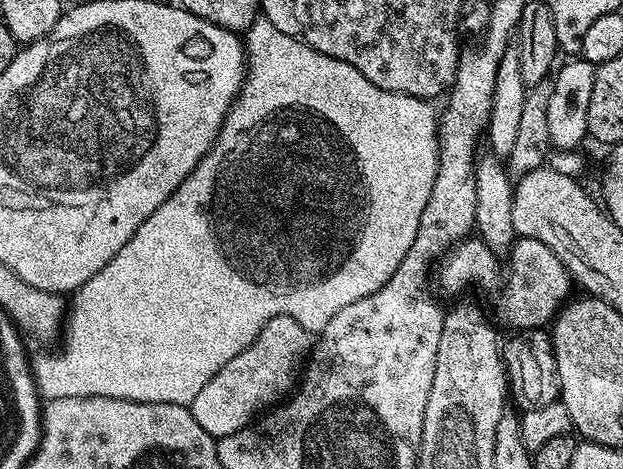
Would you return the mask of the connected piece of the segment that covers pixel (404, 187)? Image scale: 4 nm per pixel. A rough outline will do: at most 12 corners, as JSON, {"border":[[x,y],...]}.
{"border":[[259,18],[210,153],[73,293],[47,401],[190,405],[376,294],[433,103]]}

